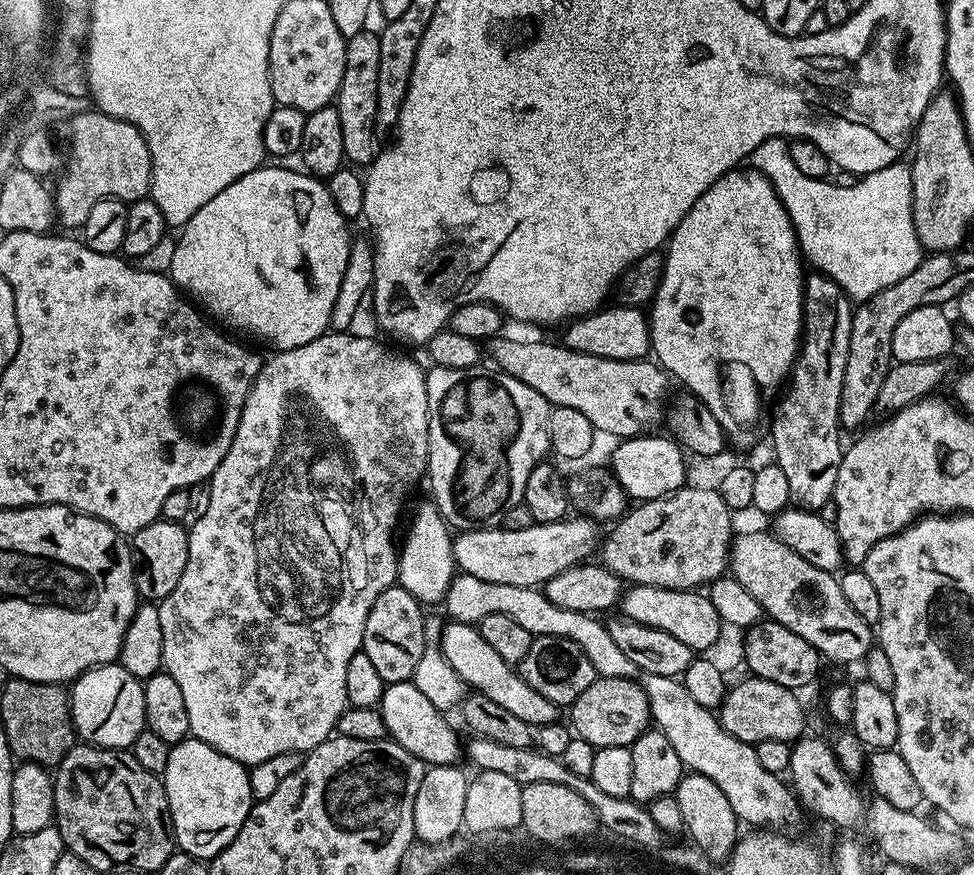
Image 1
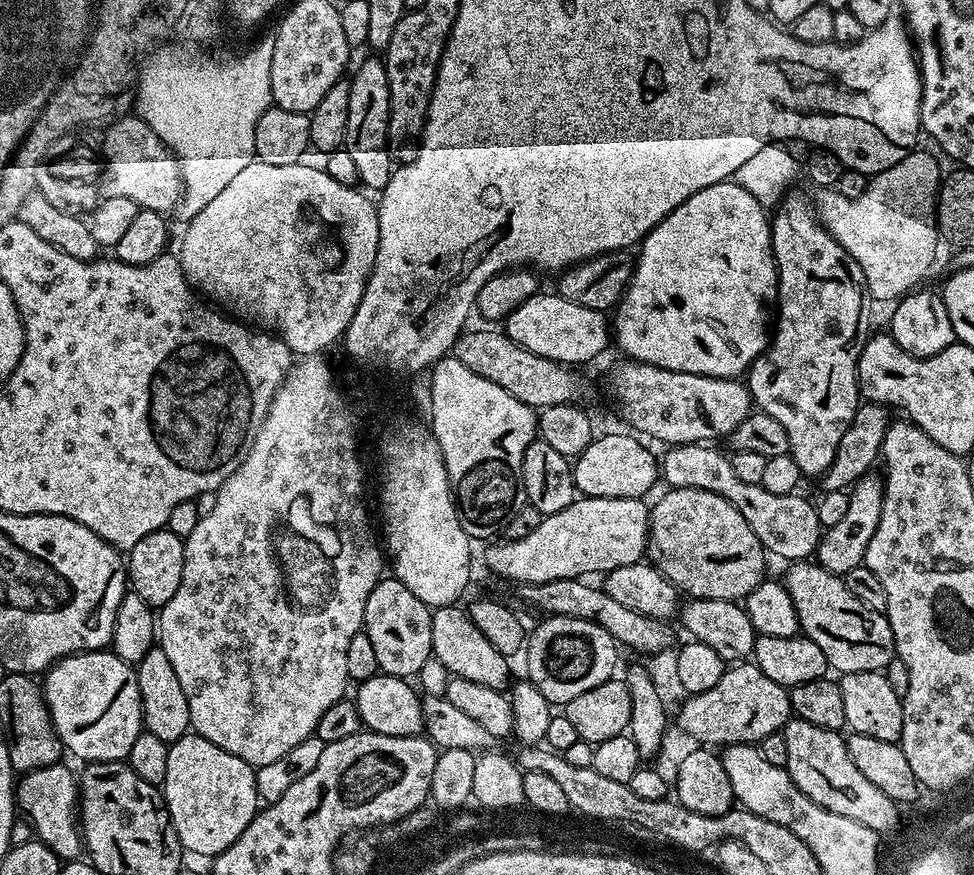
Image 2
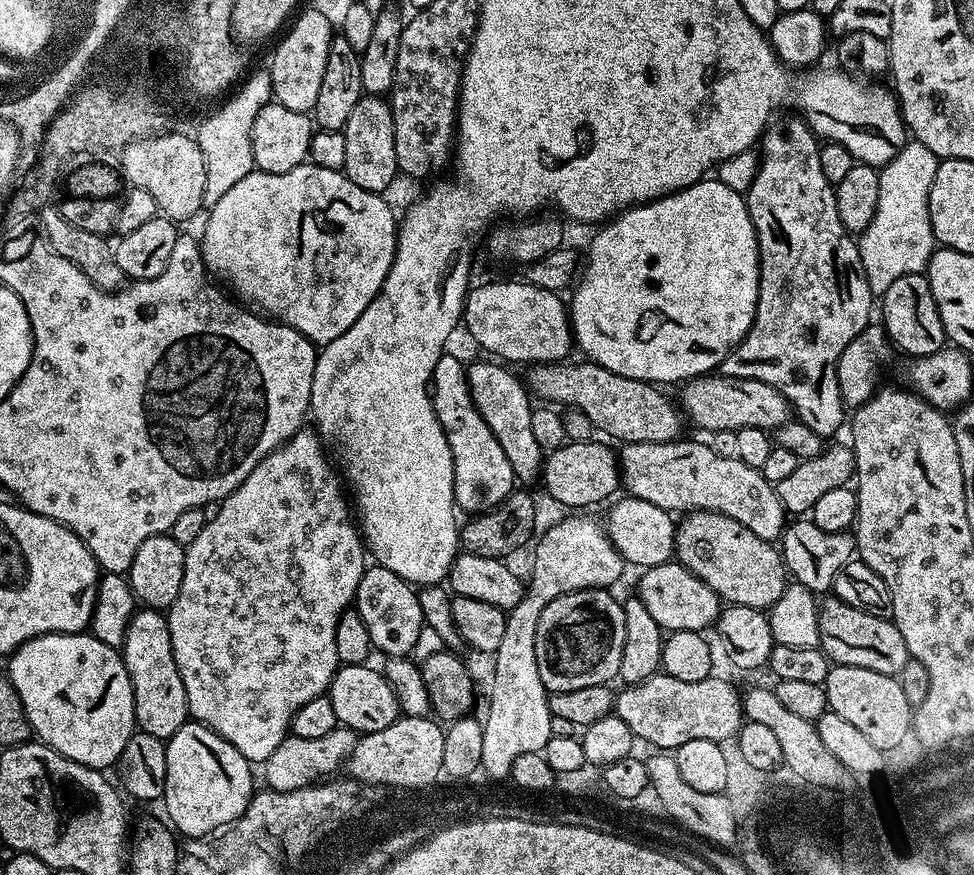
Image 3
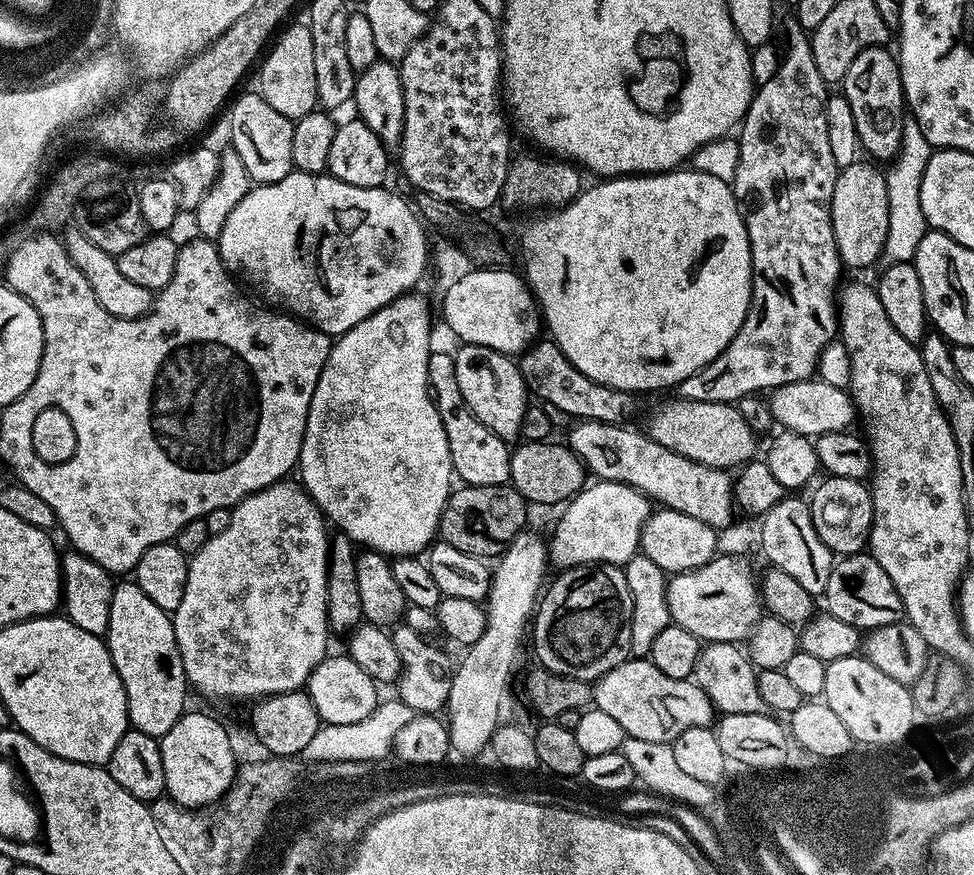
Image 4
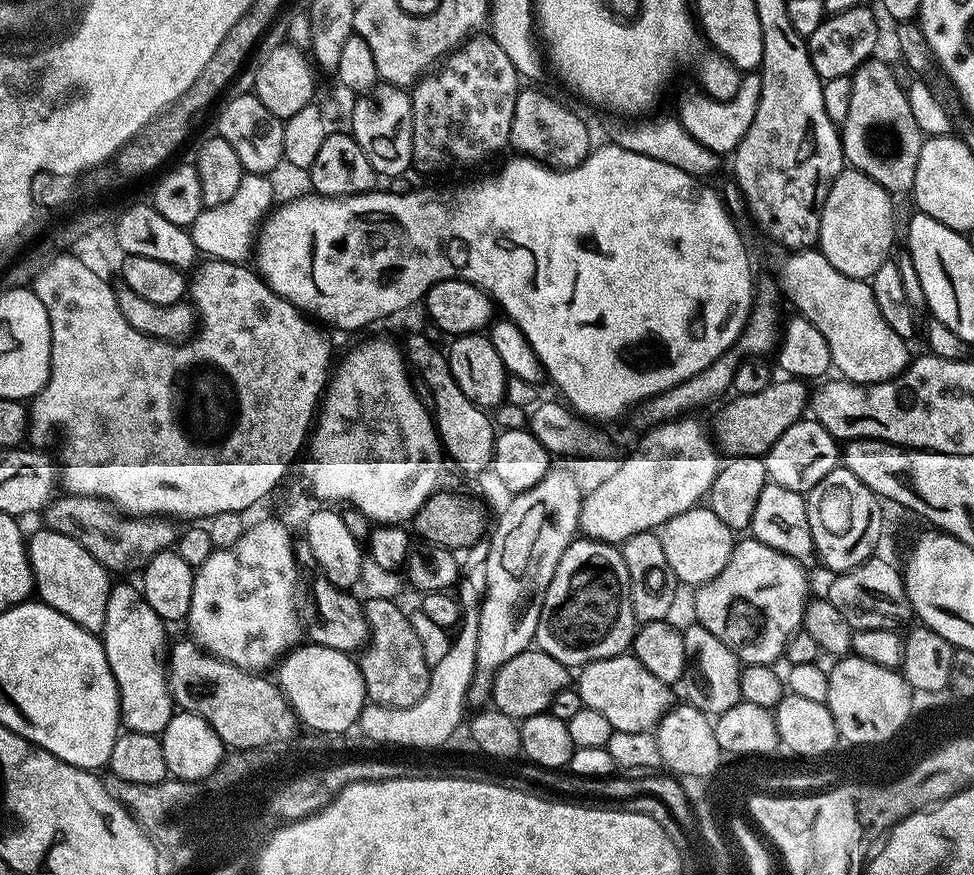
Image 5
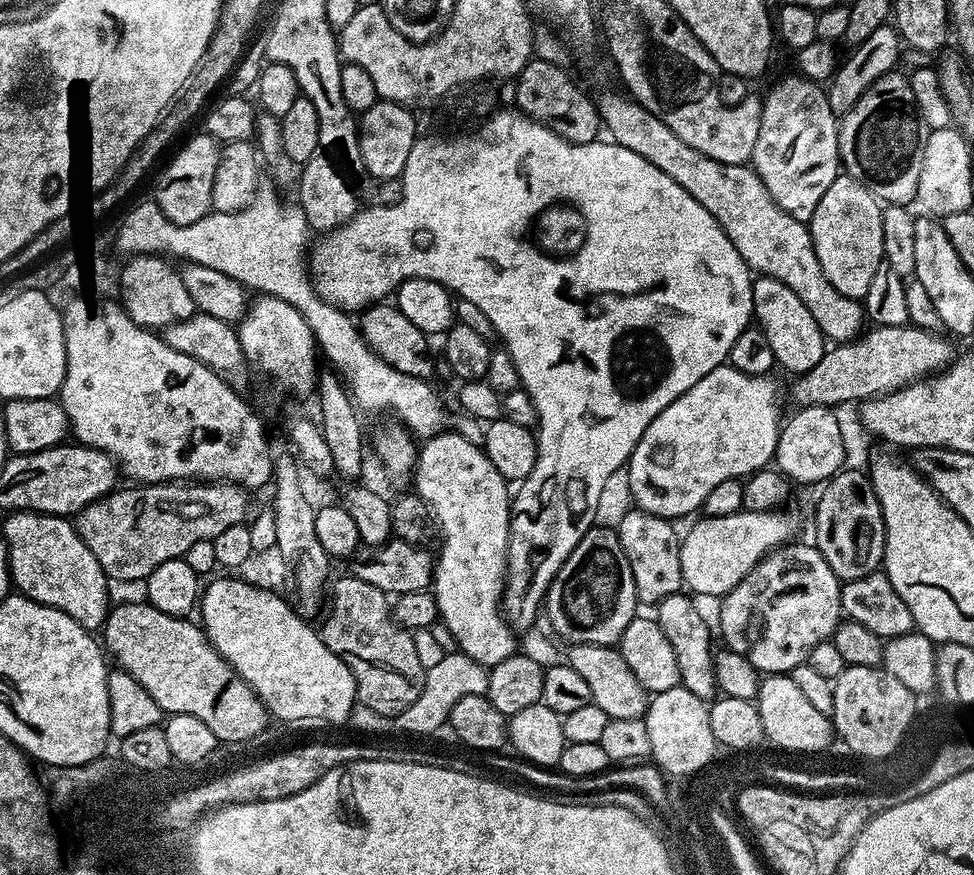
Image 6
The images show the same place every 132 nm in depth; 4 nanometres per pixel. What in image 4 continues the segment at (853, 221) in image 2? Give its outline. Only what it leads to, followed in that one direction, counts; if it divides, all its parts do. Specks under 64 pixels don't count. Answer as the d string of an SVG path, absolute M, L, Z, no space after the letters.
M905 119L902 126L902 142L896 159L891 161L887 169L888 201L890 202L890 230L886 230L886 246L882 257L885 265L906 264L916 259L918 242L922 242L929 226L922 214L922 174L926 170L926 162L930 162L933 147L926 142L926 134L914 119Z

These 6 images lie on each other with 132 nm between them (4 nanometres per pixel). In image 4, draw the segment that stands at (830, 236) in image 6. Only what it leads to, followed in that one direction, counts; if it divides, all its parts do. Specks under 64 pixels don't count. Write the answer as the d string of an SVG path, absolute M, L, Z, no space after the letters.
M861 162L841 168L836 174L830 218L840 263L845 269L868 268L884 254L886 230L890 230L888 178L875 167L879 168L875 163Z

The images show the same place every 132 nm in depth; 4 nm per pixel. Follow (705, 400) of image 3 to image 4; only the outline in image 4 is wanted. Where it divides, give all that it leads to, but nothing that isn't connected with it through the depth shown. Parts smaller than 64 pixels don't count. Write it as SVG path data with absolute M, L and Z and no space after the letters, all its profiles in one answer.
M809 378L790 382L786 386L771 389L767 397L772 411L772 419L785 432L797 432L799 436L815 438L831 432L846 432L853 427L852 419L857 419L856 406L851 395L838 386L819 378Z

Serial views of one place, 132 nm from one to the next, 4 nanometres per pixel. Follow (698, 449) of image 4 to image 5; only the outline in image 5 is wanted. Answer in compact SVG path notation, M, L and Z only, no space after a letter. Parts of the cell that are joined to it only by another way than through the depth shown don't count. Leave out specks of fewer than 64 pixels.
M795 378L773 379L766 390L745 396L733 395L732 401L721 410L710 424L714 443L721 453L728 456L759 456L771 450L774 442L805 415L810 404L810 388L805 381Z

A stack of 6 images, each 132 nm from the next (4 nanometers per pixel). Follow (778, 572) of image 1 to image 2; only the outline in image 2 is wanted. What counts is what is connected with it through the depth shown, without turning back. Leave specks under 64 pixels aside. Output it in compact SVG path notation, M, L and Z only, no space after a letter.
M795 561L787 568L784 585L794 602L801 633L821 647L834 672L844 675L883 671L893 663L895 644L887 615L874 612L859 602L843 577L826 570L818 562Z

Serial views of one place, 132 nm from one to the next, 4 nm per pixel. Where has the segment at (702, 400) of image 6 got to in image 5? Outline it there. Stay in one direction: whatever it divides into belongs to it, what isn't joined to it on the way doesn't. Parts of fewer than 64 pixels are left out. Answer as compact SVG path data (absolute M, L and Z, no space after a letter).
M696 418L672 420L639 437L640 445L624 460L592 493L583 497L580 505L579 531L589 540L601 540L607 544L623 545L634 534L663 528L666 521L697 507L707 497L710 486L722 463L713 437Z

